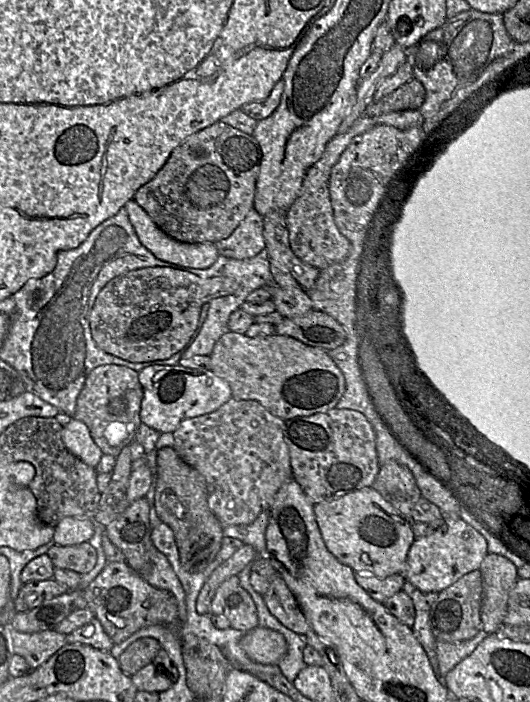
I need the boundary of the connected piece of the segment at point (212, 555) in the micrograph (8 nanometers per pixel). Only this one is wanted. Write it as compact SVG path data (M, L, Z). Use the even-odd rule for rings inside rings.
M164 447L157 454L157 482L155 487L154 507L162 523L168 525L174 533L180 563L190 573L203 572L215 560L221 549L224 537L223 528L218 518L208 506L208 492L204 477L187 465L172 447Z

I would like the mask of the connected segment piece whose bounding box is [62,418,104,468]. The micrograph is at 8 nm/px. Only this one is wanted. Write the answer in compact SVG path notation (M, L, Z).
M72 418L63 426L62 441L68 451L93 468L104 454L91 437L87 425L77 419Z

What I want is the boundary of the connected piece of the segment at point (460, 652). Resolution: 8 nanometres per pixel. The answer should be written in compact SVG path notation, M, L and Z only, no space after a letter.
M482 630L472 639L465 641L437 641L436 654L439 674L442 676L446 675L460 661L469 656L486 636L488 636L488 634Z

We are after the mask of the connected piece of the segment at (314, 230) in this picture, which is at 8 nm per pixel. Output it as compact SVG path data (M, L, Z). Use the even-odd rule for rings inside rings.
M418 109L393 111L378 116L361 116L346 132L337 133L332 137L327 143L321 158L307 172L299 196L285 212L290 247L301 261L322 270L343 261L349 253L350 242L340 233L334 222L328 183L333 166L352 138L377 125L387 125L405 130L415 126L421 127L422 123L423 117Z

